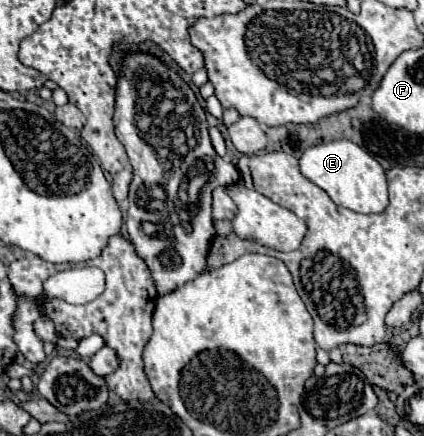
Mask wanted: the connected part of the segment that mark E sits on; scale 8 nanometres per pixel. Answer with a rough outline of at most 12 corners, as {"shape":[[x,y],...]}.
{"shape":[[347,139],[311,145],[301,175],[355,213],[387,207],[385,169]]}

